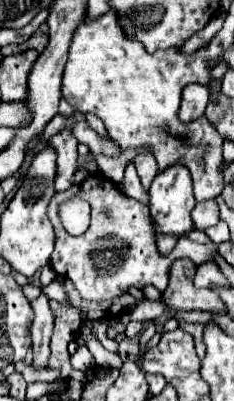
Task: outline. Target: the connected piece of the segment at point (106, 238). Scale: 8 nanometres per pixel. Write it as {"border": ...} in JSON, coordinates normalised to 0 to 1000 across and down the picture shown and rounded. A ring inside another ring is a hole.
{"border":[[[389,436],[346,461],[312,461],[269,481],[235,481],[235,496],[218,496],[209,506],[201,536],[244,581],[218,666],[244,686],[303,696],[363,751],[457,751],[543,731],[551,716],[611,721],[628,711],[654,711],[697,726],[714,716],[722,666],[748,646],[799,641],[850,661],[868,651],[893,651],[910,631],[927,631],[910,603],[859,611],[786,589],[756,601],[739,631],[688,636],[662,606],[662,566],[637,541],[637,521],[603,501],[526,486],[457,441]],[[312,491],[346,491],[389,511],[389,566],[346,591],[303,591],[269,571],[244,536],[252,511]]]}

